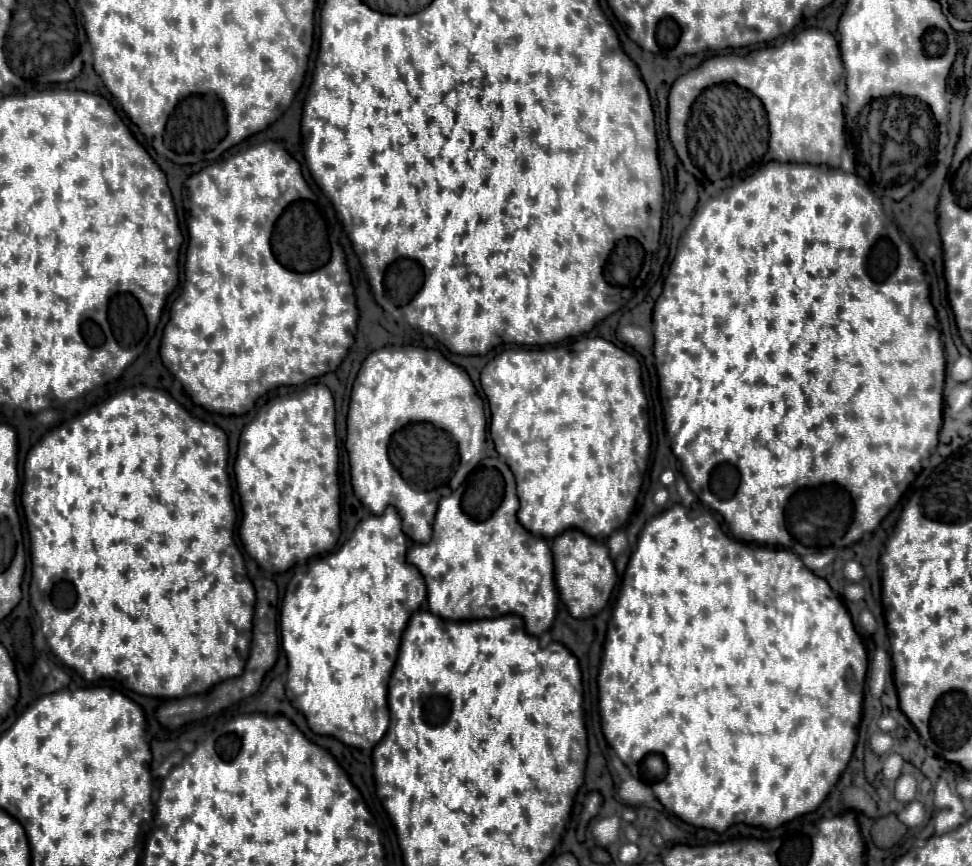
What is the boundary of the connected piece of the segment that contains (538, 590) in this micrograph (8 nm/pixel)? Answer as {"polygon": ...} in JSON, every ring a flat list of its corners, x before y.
{"polygon":[[502,457,482,459,472,475,452,495,440,501,432,539,428,543,414,545,408,551,408,563,418,567,426,579,428,605,434,615,452,621,470,621,514,613,526,621,526,631,536,637,550,629,558,605,552,551,546,537,534,535,518,523,516,513,516,481]]}

